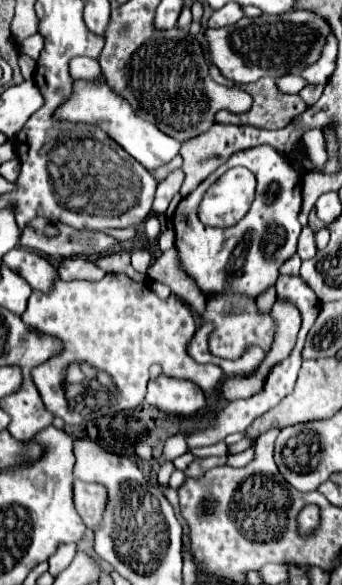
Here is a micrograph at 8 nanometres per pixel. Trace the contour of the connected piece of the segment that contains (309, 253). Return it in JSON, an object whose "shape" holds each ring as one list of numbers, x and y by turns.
{"shape":[[304,227,298,239,298,255,302,259,312,259,316,255,316,245,314,245,314,231,310,227]]}

